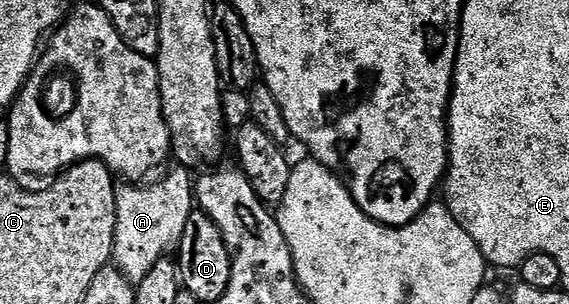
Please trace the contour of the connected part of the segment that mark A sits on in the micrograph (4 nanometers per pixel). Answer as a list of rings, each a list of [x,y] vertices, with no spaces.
[[[175,169],[161,182],[117,185],[112,262],[133,284],[143,280],[154,265],[167,259],[179,247],[186,222],[194,209],[193,175],[188,175],[191,173],[187,169]]]

